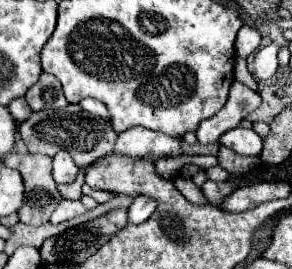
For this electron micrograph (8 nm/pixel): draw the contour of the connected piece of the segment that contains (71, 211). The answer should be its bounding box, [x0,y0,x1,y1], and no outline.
[51,198,85,224]

